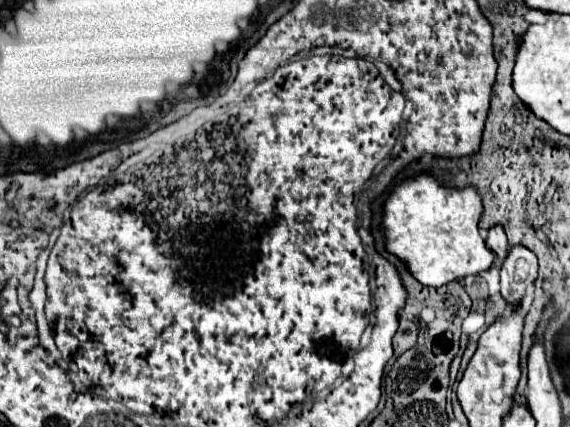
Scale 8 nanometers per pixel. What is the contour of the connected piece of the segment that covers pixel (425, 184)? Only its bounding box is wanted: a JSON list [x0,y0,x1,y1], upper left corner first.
[381,172,495,288]

